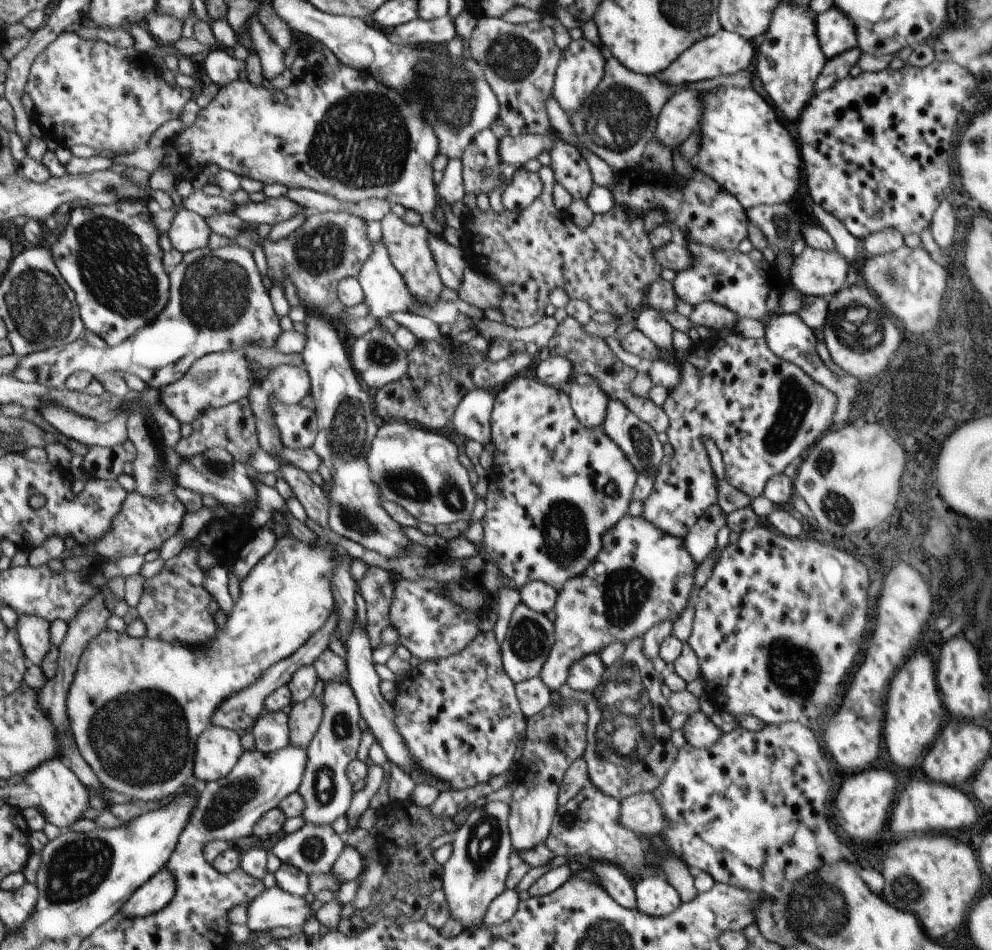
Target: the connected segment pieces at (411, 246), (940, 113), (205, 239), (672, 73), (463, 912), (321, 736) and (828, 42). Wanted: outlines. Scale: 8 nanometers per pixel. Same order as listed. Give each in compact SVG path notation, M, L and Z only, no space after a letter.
M392 211L384 216L380 224L382 241L386 245L394 268L402 275L408 292L427 305L436 303L441 299L440 292L444 288L444 283L434 252L431 250L429 230L422 223L417 226L407 225Z
M936 61L923 68L913 67L907 63L902 68L888 68L877 73L862 71L856 77L848 75L846 78L836 81L826 90L815 91L808 104L803 108L802 116L794 124L800 152L804 159L802 172L806 176L805 180L813 201L836 216L844 224L846 230L858 240L865 239L872 233L879 233L884 229L899 230L903 236L913 232L920 234L926 230L938 204L945 199L944 190L950 186L950 180L952 180L950 178L950 144L952 144L952 136L954 136L958 118L962 114L962 104L974 92L974 88L976 88L976 82L968 69L952 61Z
M186 208L177 211L168 232L174 248L185 253L210 247L214 233L205 216Z
M719 30L718 33L700 39L695 42L686 52L682 53L666 70L659 74L661 81L674 85L675 87L686 88L692 82L710 80L716 76L730 76L740 70L747 70L750 63L756 59L754 45L748 39L732 31Z
M488 801L461 817L454 832L451 855L443 864L442 888L451 918L460 921L465 928L483 924L495 898L506 889L508 858L514 850L508 819L509 805L503 801Z
M340 677L326 684L323 694L326 703L326 714L315 741L312 742L307 753L310 764L300 792L307 802L304 820L306 824L331 825L340 818L347 816L354 810L355 784L349 776L351 762L354 762L360 746L362 730L358 728L360 720L359 702L356 691L348 677Z
M834 6L816 16L818 37L828 60L857 46L855 26L838 7Z

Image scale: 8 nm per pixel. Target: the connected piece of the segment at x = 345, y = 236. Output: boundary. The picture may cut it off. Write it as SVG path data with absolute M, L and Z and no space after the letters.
M348 211L312 214L288 237L277 242L265 238L262 246L268 258L268 276L282 284L288 274L298 290L301 303L308 309L332 306L341 300L342 282L348 277L357 278L360 269L374 252L366 236L364 221Z

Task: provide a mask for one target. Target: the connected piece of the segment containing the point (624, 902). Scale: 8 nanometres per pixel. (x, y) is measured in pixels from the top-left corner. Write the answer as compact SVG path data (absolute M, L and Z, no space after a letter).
M594 861L588 866L597 882L607 889L608 894L615 899L620 906L628 909L636 909L635 887L626 878L626 874L622 874L619 868L608 862Z

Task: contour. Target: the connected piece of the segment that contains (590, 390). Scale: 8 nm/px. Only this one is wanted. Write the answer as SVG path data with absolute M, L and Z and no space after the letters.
M574 379L570 386L571 407L576 418L589 429L602 428L610 396L598 385L580 385Z

